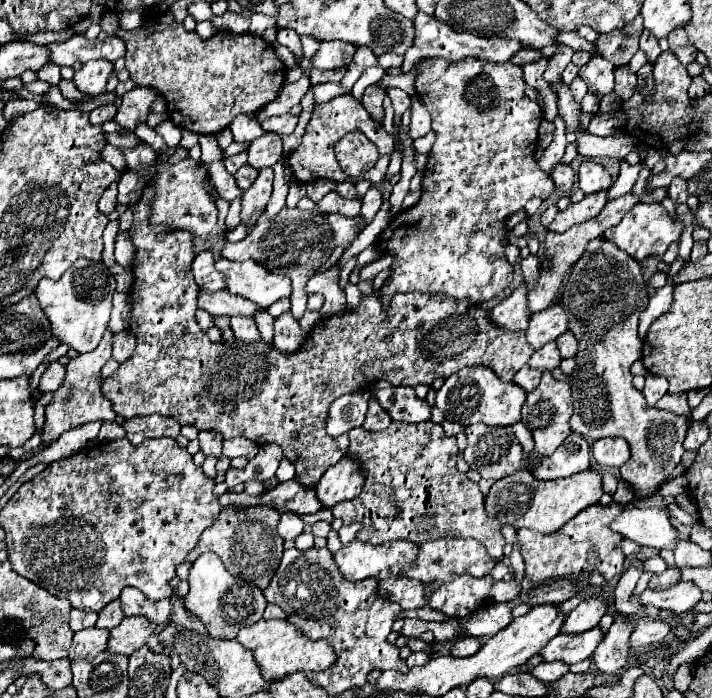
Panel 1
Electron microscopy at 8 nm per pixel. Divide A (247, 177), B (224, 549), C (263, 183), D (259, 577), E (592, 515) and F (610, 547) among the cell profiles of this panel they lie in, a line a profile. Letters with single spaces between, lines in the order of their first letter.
A
B D
C
E F

